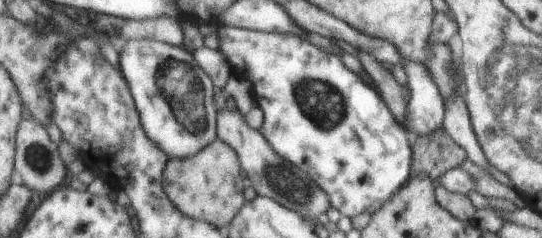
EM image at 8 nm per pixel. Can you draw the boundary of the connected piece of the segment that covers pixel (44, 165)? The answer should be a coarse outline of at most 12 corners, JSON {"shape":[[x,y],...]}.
{"shape":[[33,117],[20,122],[16,177],[41,197],[67,176],[57,143]]}

